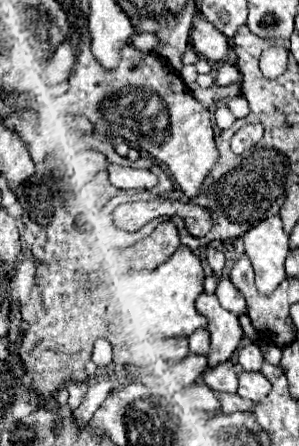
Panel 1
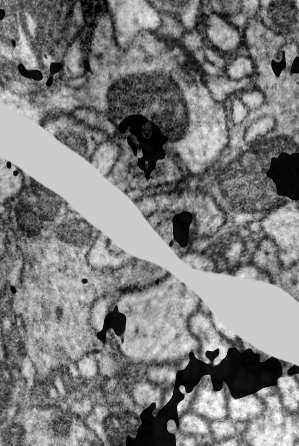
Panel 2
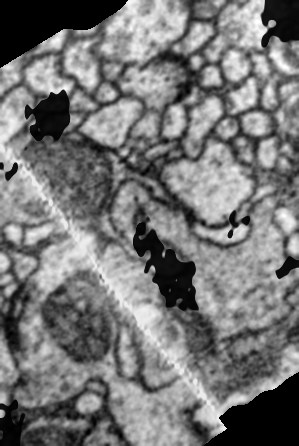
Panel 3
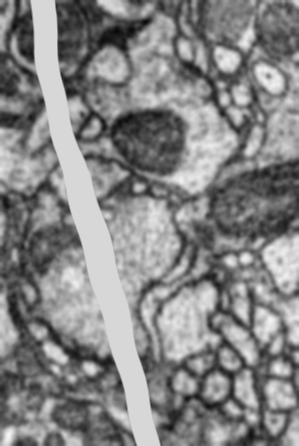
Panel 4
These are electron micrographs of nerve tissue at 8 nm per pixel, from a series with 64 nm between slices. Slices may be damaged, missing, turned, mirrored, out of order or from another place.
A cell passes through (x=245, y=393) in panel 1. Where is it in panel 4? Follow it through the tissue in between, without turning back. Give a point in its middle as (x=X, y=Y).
(x=279, y=394)

